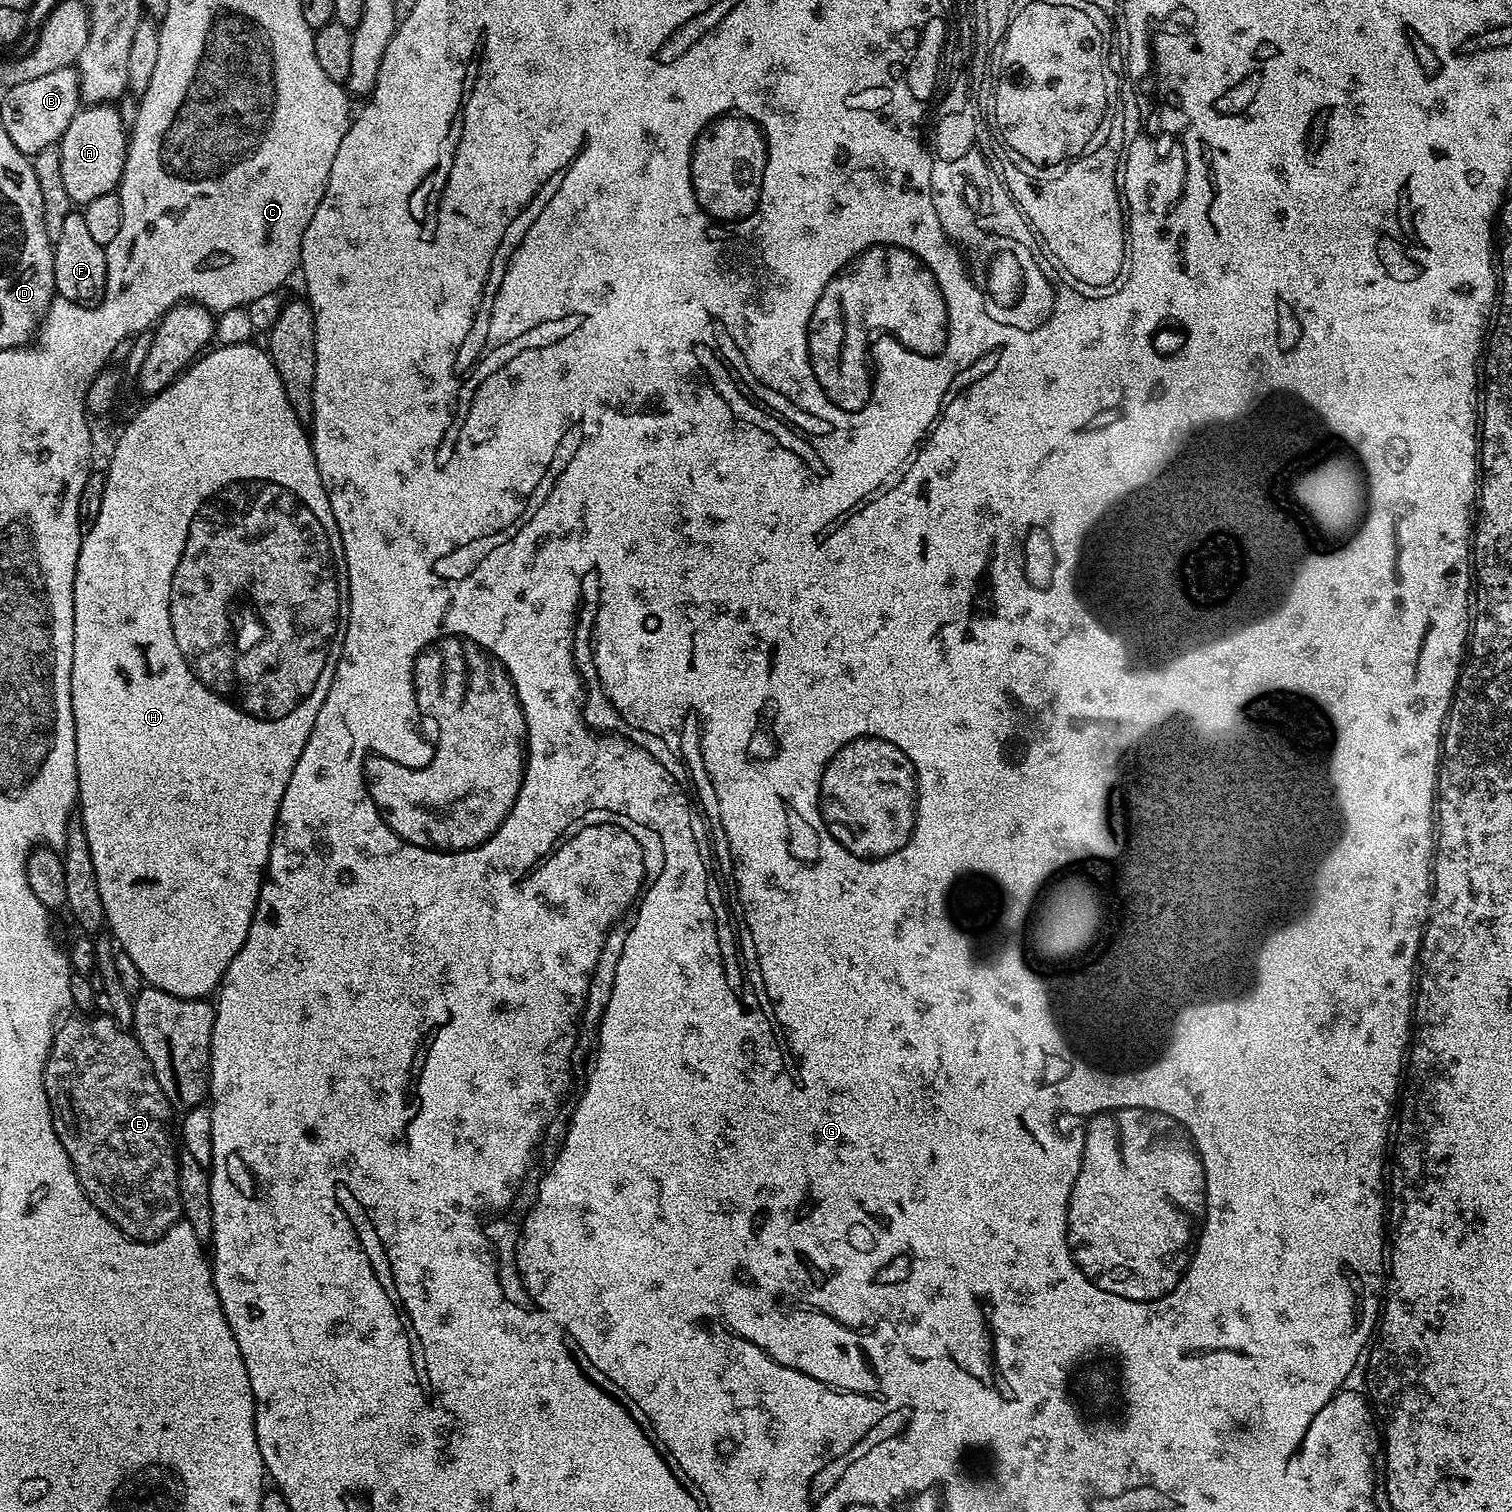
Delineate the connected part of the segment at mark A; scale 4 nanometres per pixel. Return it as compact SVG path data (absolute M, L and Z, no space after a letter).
M94 104L84 106L66 126L58 145L62 158L62 186L66 186L66 194L72 199L73 205L83 206L94 202L94 198L102 198L102 194L116 192L120 180L124 176L124 163L128 157L129 133L126 131L126 120L115 112L112 104Z

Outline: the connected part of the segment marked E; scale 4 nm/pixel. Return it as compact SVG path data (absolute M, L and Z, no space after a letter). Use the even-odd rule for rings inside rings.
M108 1014L95 1016L96 1015L93 1015L91 1018L80 1018L84 1020L66 1021L67 1019L65 1019L63 1023L57 1027L53 1035L52 1049L50 1050L48 1061L44 1067L44 1089L46 1090L46 1098L50 1102L54 1130L58 1134L58 1138L62 1142L62 1146L68 1156L76 1156L76 1148L80 1148L80 1144L76 1144L76 1140L88 1140L88 1136L76 1136L76 1132L84 1132L84 1124L104 1124L104 1132L108 1132L108 1148L140 1148L140 1156L156 1156L156 1164L160 1164L160 1172L156 1172L156 1180L152 1180L152 1176L148 1176L148 1188L152 1188L152 1192L156 1192L156 1200L160 1200L160 1204L164 1204L164 1208L168 1208L168 1212L160 1212L160 1216L164 1216L164 1224L174 1224L177 1220L181 1219L182 1214L176 1210L176 1199L179 1198L177 1172L178 1152L177 1149L172 1149L171 1140L172 1134L174 1136L174 1126L172 1130L173 1106L166 1098L166 1094L162 1094L162 1086L158 1086L158 1078L154 1074L154 1066L150 1066L150 1058L146 1058L146 1054L142 1050L142 1046L136 1040L135 1035L133 1035L131 1031L120 1028Z

